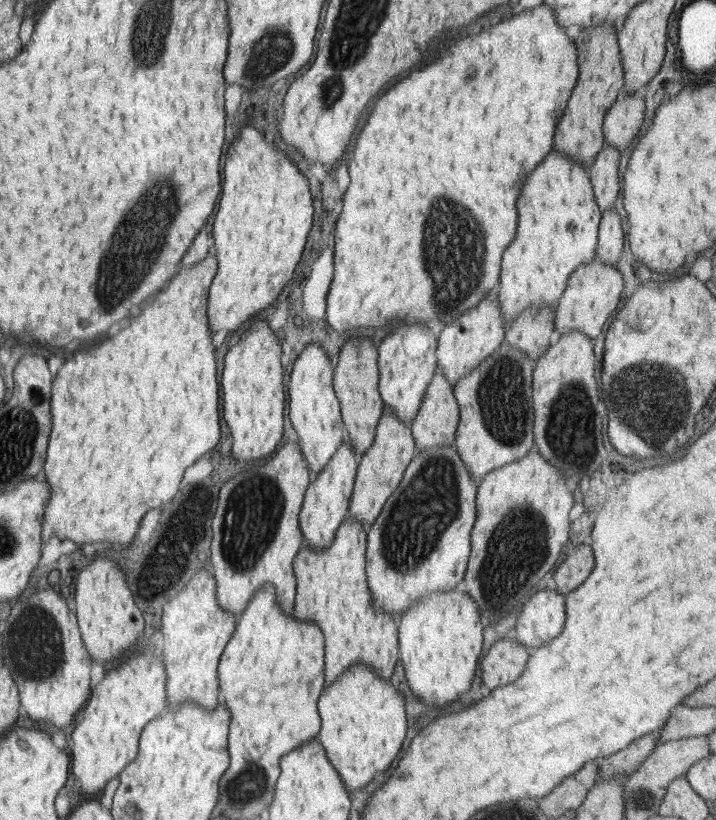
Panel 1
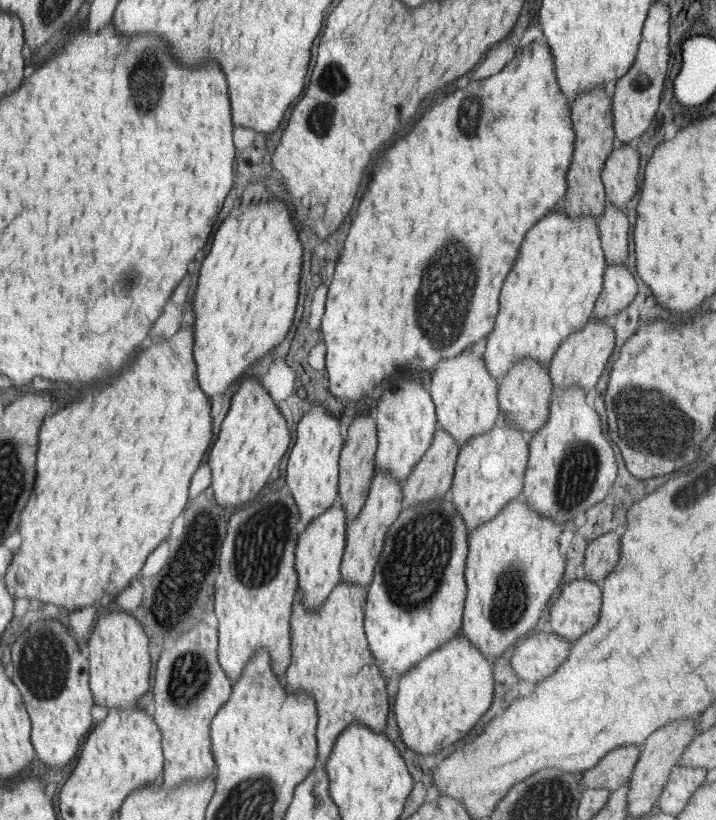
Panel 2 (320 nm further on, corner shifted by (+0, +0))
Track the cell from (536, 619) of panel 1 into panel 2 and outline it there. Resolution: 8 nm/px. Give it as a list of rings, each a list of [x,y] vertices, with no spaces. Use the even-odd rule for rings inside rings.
[[[574,579],[562,588],[560,597],[550,608],[550,632],[567,638],[570,642],[578,640],[595,624],[599,622],[602,608],[602,591],[600,583],[593,583],[590,579]]]

